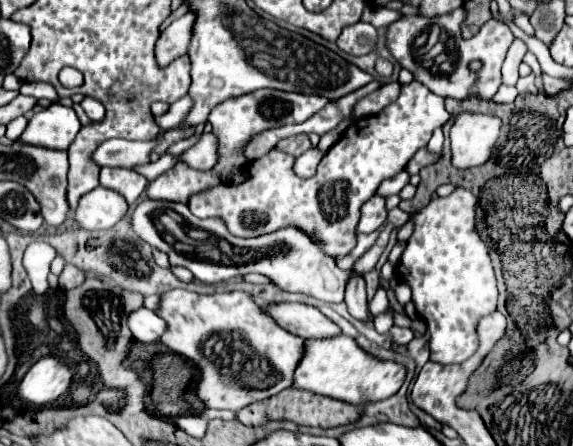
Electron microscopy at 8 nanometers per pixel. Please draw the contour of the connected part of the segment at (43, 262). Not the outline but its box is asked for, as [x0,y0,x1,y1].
[24,240,56,294]

